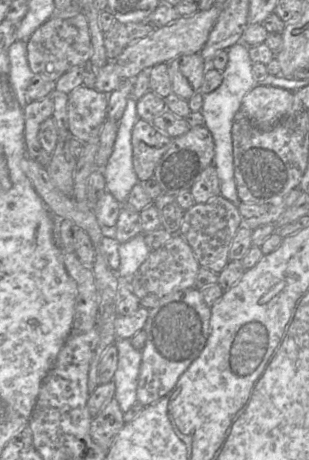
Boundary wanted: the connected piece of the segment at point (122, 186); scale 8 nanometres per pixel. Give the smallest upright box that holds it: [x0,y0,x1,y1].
[103,99,139,205]

